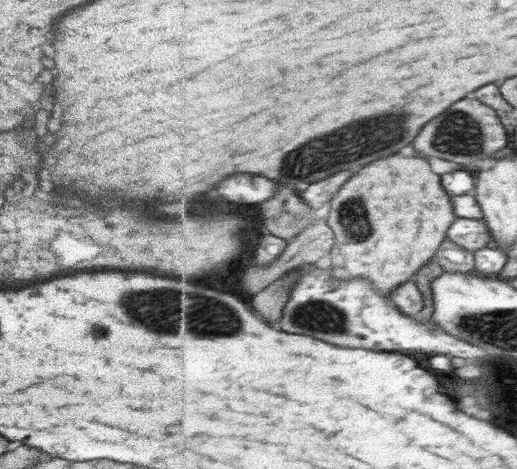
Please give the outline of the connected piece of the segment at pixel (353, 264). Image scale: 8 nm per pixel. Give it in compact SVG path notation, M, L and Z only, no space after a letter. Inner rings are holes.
M399 153L373 161L355 177L348 179L331 201L327 222L336 233L336 244L326 263L333 267L332 273L336 278L370 279L389 298L399 285L415 280L417 270L435 257L442 243L447 241L451 226L459 218L459 214L455 213L455 200L441 185L441 175L431 169L429 161Z

